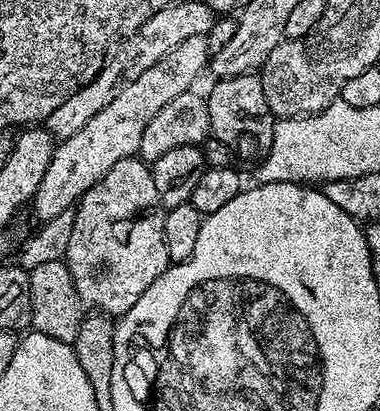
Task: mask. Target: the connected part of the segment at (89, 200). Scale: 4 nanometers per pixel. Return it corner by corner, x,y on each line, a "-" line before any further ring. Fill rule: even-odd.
138,157
116,161
116,165
112,165
112,169
92,185
92,189
82,194
74,207
72,239
68,241
64,262
68,273
72,273
72,285
76,285
76,293
83,305
110,317
121,317
136,305
136,301
140,301
144,289
172,266
168,245
164,245
166,212
167,208
156,194
149,166

